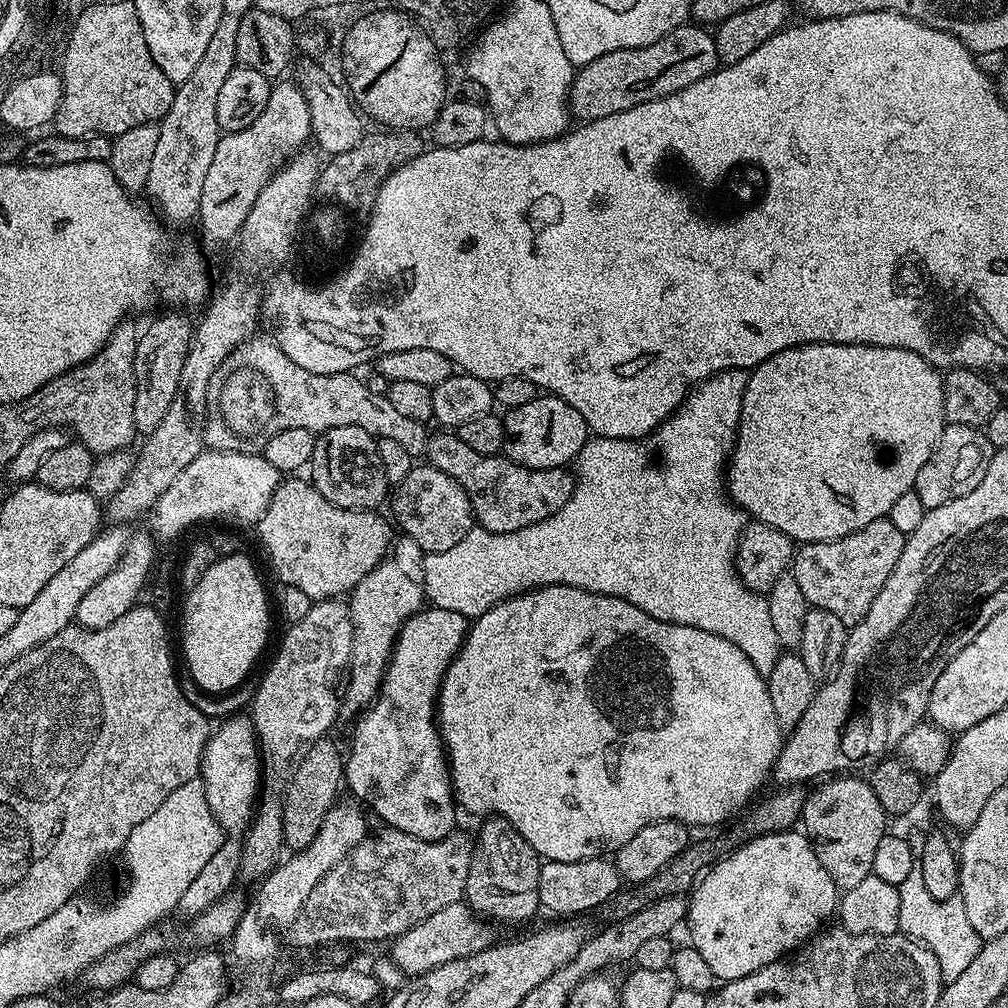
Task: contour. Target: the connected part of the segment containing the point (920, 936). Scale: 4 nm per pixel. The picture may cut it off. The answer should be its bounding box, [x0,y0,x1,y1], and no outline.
[898,866,982,981]

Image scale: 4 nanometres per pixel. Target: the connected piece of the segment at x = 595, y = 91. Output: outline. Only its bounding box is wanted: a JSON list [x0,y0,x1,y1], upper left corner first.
[570,22,719,122]

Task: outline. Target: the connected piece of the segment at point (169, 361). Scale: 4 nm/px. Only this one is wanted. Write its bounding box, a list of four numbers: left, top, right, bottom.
[134,310,193,434]

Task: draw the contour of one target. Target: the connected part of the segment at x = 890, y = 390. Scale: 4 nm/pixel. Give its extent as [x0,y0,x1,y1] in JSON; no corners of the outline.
[726,344,946,545]

